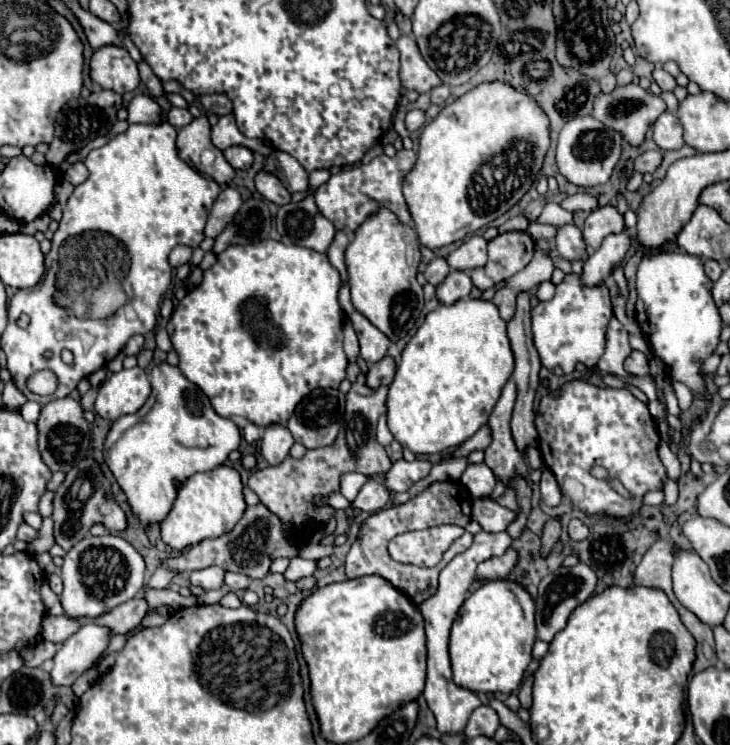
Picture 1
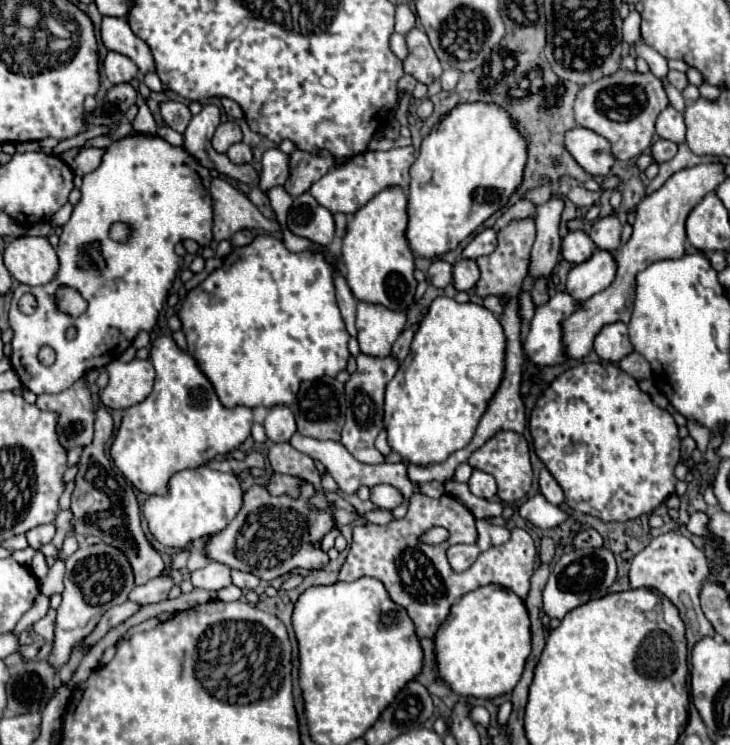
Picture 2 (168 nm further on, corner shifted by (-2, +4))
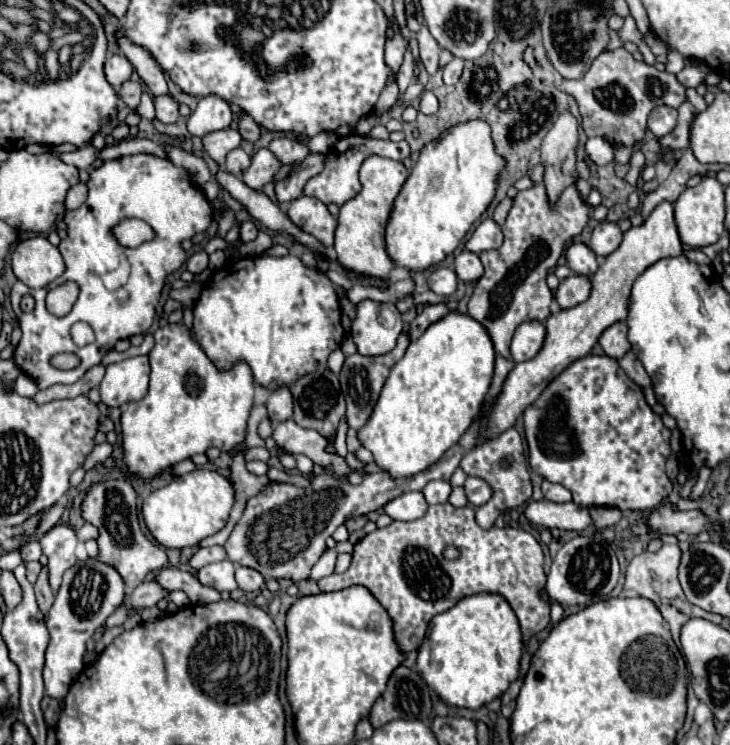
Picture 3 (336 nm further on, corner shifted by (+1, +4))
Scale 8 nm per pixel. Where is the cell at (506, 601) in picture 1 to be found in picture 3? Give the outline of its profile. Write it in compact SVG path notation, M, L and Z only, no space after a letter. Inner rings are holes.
M492 592L470 594L432 618L428 636L418 650L418 670L442 700L476 710L502 696L516 680L522 646L518 618L504 596Z

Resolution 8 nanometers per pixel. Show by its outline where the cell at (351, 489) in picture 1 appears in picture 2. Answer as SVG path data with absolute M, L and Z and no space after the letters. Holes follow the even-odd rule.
M295 432L295 436L291 436L289 444L291 444L295 450L307 454L309 458L319 460L335 482L337 482L337 486L339 486L343 492L347 492L347 494L355 494L361 484L365 484L365 486L369 486L369 488L375 486L375 484L391 484L391 486L399 488L399 490L403 492L403 496L405 496L405 502L403 502L403 506L398 506L392 510L395 520L405 516L405 512L407 512L407 498L409 498L413 492L419 492L419 494L425 494L425 496L431 496L431 498L439 498L439 496L443 494L443 484L441 484L441 482L427 482L427 484L423 484L423 486L415 486L413 482L409 482L409 480L407 480L407 472L405 472L407 466L405 466L403 462L397 462L397 464L377 464L377 466L361 464L361 462L357 462L357 460L347 452L347 448L345 448L343 444L333 442L333 440L315 440L315 438L311 438L311 436L299 436L299 432Z

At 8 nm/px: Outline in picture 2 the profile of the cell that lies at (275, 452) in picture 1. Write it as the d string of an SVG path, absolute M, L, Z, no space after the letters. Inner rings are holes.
M273 406L269 416L265 418L265 432L271 442L289 442L289 438L295 434L295 418L289 406Z

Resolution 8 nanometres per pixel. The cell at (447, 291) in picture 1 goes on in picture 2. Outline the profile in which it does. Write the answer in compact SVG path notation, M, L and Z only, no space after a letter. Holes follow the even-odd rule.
M459 260L453 266L453 282L457 290L471 290L479 280L479 268L475 260Z

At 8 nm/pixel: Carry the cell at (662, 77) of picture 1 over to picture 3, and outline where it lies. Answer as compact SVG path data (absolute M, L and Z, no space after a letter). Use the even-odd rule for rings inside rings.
M700 64L700 66L684 66L684 70L678 72L676 78L678 78L678 82L682 86L696 88L700 82L704 82L704 74L706 72L710 72L710 68L704 66L704 64Z

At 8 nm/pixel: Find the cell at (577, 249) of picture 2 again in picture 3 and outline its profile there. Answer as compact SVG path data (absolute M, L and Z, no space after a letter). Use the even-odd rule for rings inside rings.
M574 242L568 246L566 262L568 262L570 270L574 270L576 274L584 274L584 276L592 276L598 268L596 254L582 242Z

